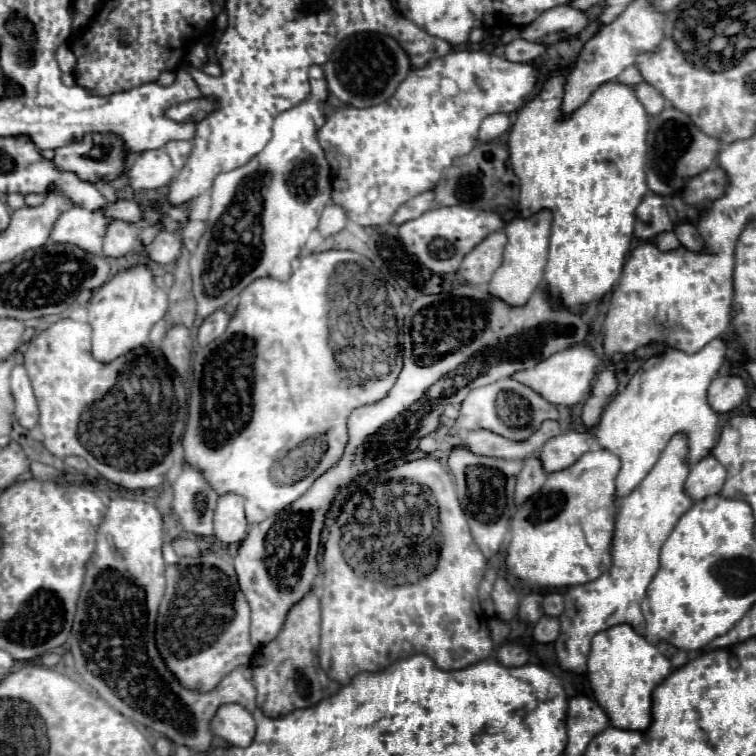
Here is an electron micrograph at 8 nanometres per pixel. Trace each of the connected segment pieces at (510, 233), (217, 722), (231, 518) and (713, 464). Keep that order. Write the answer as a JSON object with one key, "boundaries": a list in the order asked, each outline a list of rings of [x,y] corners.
{"boundaries":[[[[543,209],[531,217],[515,217],[509,221],[505,233],[507,233],[507,247],[505,247],[505,259],[503,265],[495,271],[489,293],[503,299],[509,305],[523,305],[531,297],[531,293],[541,285],[547,253],[549,253],[549,231],[551,231],[551,211]]],[[[221,705],[211,721],[211,731],[235,747],[249,747],[255,739],[255,719],[241,705]]],[[[235,493],[221,495],[215,507],[215,517],[213,517],[213,527],[215,527],[215,537],[223,543],[239,543],[247,535],[247,519],[243,511],[243,497]]],[[[707,455],[699,463],[691,465],[689,477],[687,477],[687,493],[693,499],[705,499],[707,495],[715,495],[721,491],[725,483],[725,467],[713,457]]]]}

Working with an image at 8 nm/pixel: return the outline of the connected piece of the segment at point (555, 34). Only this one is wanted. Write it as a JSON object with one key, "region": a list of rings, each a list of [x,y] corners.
{"region":[[[559,5],[551,11],[545,11],[531,25],[521,29],[521,37],[535,43],[557,43],[581,33],[589,23],[585,11],[571,5]]]}

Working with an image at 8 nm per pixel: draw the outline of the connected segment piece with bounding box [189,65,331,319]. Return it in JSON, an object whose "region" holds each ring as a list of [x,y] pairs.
{"region":[[[319,65],[309,69],[311,81],[311,97],[303,103],[279,113],[273,119],[271,139],[267,147],[255,155],[243,167],[237,167],[227,173],[219,173],[215,177],[211,197],[213,205],[207,219],[207,229],[189,259],[191,277],[193,277],[193,295],[197,301],[197,315],[205,319],[213,311],[225,307],[235,295],[241,293],[249,283],[259,277],[273,277],[273,279],[289,279],[291,277],[291,263],[299,257],[309,233],[317,227],[319,215],[323,207],[331,201],[331,179],[329,179],[329,163],[325,159],[323,149],[319,147],[319,127],[327,121],[325,103],[329,99],[329,87]]]}

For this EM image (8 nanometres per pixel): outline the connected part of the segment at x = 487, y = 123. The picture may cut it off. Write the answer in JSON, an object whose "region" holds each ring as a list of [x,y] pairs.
{"region":[[[505,113],[489,115],[479,127],[479,141],[483,141],[483,143],[485,141],[493,141],[499,135],[503,135],[509,127],[511,127],[511,123],[509,123],[509,117]]]}

